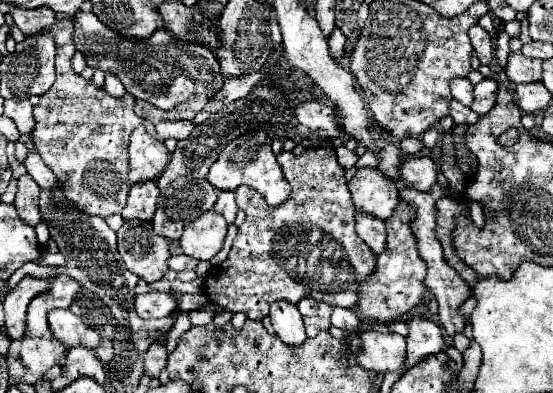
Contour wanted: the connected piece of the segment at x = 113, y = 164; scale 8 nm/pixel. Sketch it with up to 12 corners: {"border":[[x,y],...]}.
{"border":[[57,20],[57,80],[33,108],[35,152],[89,216],[125,208],[127,144],[141,124],[73,72]]}

